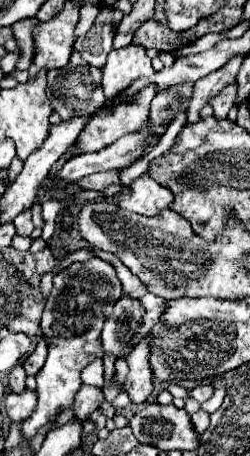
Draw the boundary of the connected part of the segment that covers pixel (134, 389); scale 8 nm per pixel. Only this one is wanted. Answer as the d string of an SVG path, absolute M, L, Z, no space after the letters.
M146 333L136 349L126 357L130 365L130 373L124 381L124 391L132 397L134 403L144 403L154 391L154 377L150 365L150 341L152 333Z

